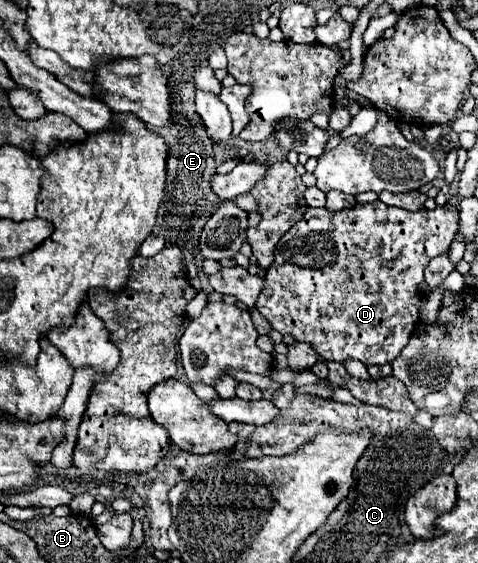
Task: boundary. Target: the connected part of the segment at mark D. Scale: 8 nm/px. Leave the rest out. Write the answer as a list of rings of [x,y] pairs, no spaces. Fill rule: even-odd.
[[[377,200],[373,204],[355,204],[353,208],[345,208],[345,210],[339,210],[339,212],[329,212],[325,208],[307,208],[303,218],[291,230],[287,230],[281,236],[281,240],[277,244],[275,260],[265,274],[265,286],[259,294],[255,308],[269,320],[271,328],[275,328],[281,334],[291,334],[297,342],[311,344],[311,348],[327,360],[343,362],[347,358],[355,358],[355,360],[361,360],[365,366],[369,366],[369,364],[389,364],[407,346],[409,336],[419,322],[421,292],[417,290],[417,286],[423,282],[423,270],[427,268],[431,258],[441,256],[449,250],[449,246],[455,238],[455,232],[457,232],[457,224],[459,224],[459,210],[453,204],[447,204],[447,206],[441,206],[441,208],[435,208],[435,210],[421,208],[419,212],[409,212],[409,210],[403,210],[403,208],[391,208],[391,206],[385,206],[381,200]]]

